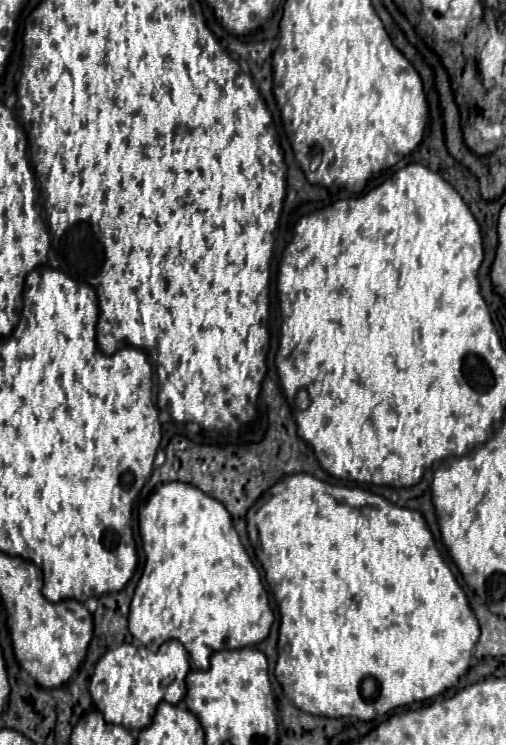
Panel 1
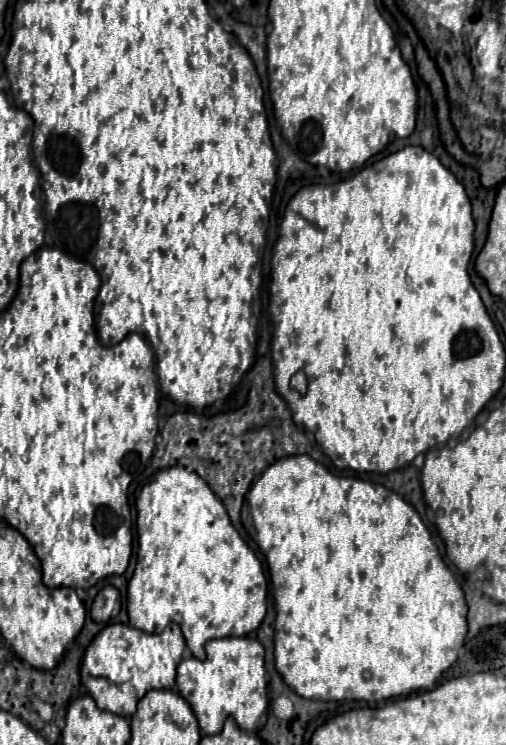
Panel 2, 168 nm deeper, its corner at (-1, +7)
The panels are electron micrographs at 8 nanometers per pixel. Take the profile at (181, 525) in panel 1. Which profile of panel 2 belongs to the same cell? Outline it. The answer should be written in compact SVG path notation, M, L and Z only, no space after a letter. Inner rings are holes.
M175 465L175 467L167 467L161 469L155 479L143 487L139 499L137 499L137 533L139 533L139 553L137 553L137 567L133 571L133 577L129 581L129 589L127 589L127 613L129 613L129 623L135 629L141 629L145 633L161 633L169 623L177 623L183 631L183 637L187 641L187 647L191 649L191 653L197 659L205 659L205 643L209 639L217 639L217 637L241 637L247 635L251 631L255 631L267 611L267 579L263 575L263 567L261 561L257 559L257 555L247 547L247 543L239 537L239 533L233 529L229 515L221 503L221 499L209 489L209 485L193 471L187 471L183 465Z

